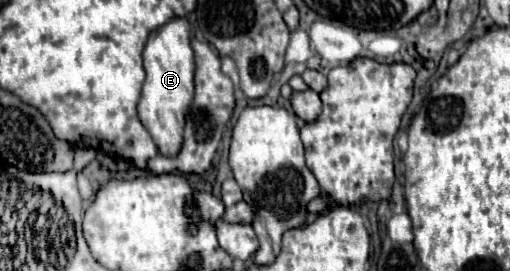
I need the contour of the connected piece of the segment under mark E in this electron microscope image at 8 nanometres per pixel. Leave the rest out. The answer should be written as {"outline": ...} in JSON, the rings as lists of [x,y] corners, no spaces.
{"outline":[[[174,18],[154,30],[142,52],[146,82],[138,102],[138,118],[150,132],[162,156],[176,156],[184,144],[184,124],[194,100],[194,52],[190,48],[190,24],[186,18]]]}

